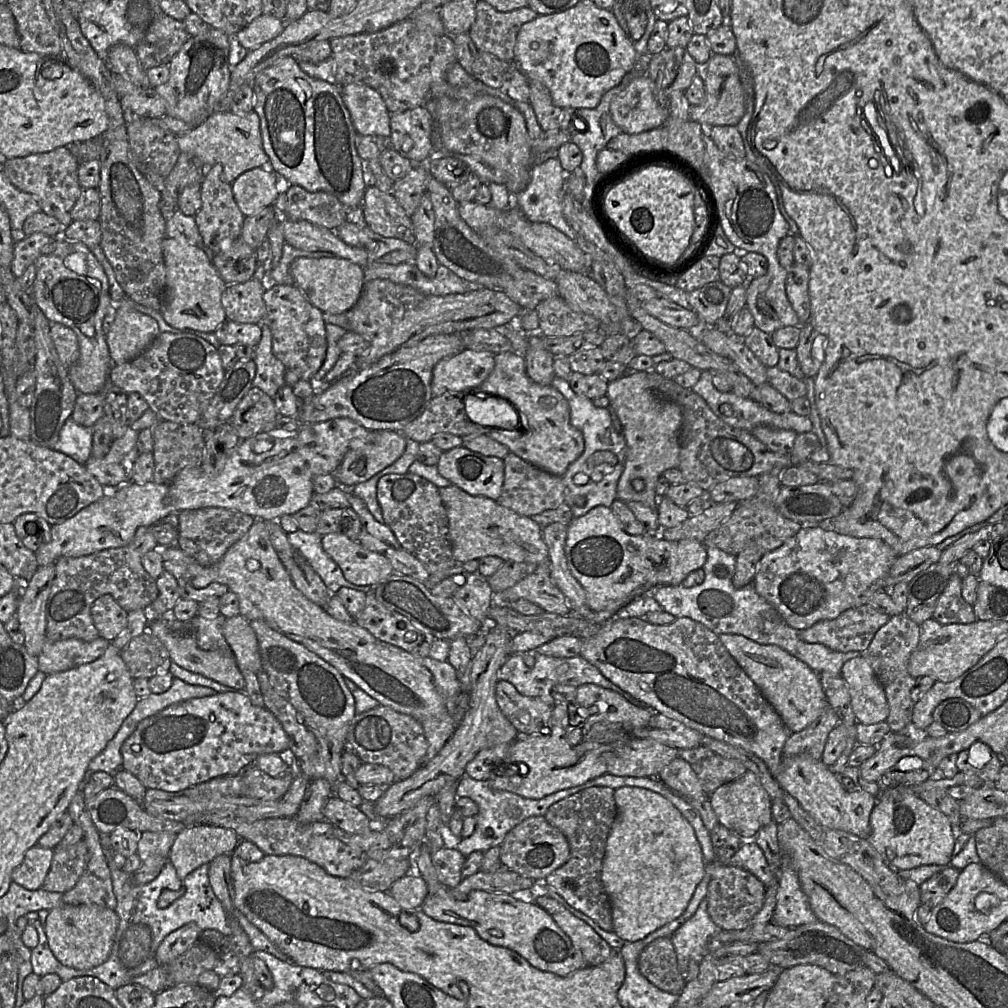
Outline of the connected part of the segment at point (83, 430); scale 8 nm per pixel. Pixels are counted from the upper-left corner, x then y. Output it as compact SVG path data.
M69 417L60 430L54 450L84 465L91 456L92 444L92 428L81 426Z

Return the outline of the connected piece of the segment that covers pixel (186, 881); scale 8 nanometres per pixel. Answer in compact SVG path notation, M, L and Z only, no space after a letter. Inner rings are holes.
M100 833L100 841L111 872L113 891L117 905L115 912L119 917L119 924L115 934L114 943L108 959L98 967L78 970L62 965L52 954L43 924L38 921L38 913L28 913L28 924L37 930L38 945L31 949L32 973L44 976L47 974L58 975L63 982L76 977L96 977L113 990L127 984L136 976L147 973L159 966L156 960L156 951L163 939L173 931L195 923L201 929L215 929L229 938L232 934L229 926L229 916L223 905L216 897L209 882L208 865L202 865L183 879L179 878L177 870L168 860L162 867L158 876L151 882L137 885L133 874L116 867L113 862L112 844L106 834ZM184 888L184 894L178 897L165 908L160 908L158 900L164 890L179 891Z

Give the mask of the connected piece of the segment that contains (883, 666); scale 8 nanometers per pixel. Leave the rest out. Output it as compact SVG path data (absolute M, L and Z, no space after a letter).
M905 612L890 616L888 621L875 633L869 647L860 652L871 665L876 677L883 686L889 715L887 723L891 732L900 732L911 725L914 702L910 692L916 683L916 678L908 672L908 661L911 653L919 643L920 625L911 620Z

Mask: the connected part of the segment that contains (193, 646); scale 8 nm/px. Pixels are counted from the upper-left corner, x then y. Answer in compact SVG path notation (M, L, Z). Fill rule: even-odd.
M169 615L158 617L149 621L146 631L155 636L167 649L171 662L190 672L201 674L216 682L232 688L235 691L243 692L245 679L238 668L233 651L226 654L222 650L202 650L197 645L197 633L195 626L190 621L178 621Z

